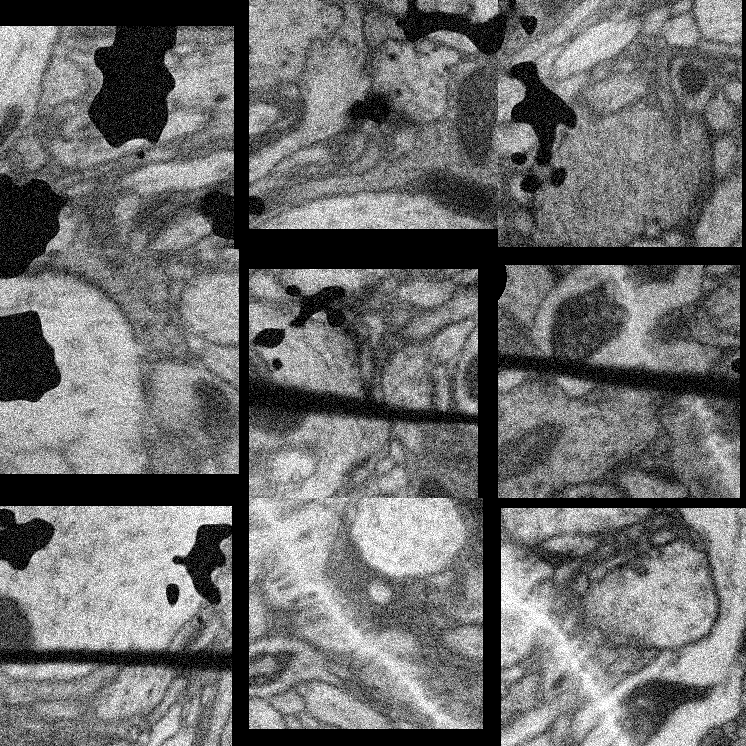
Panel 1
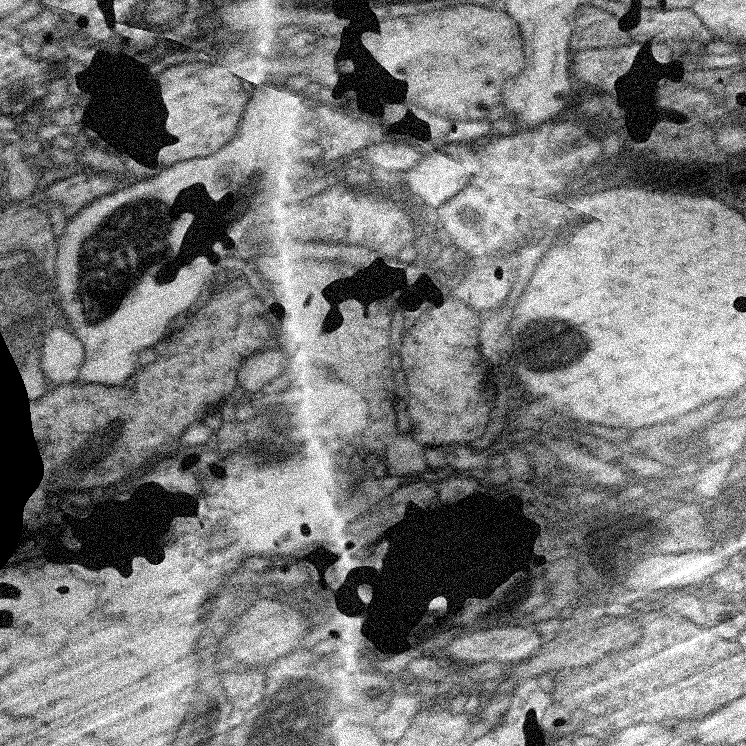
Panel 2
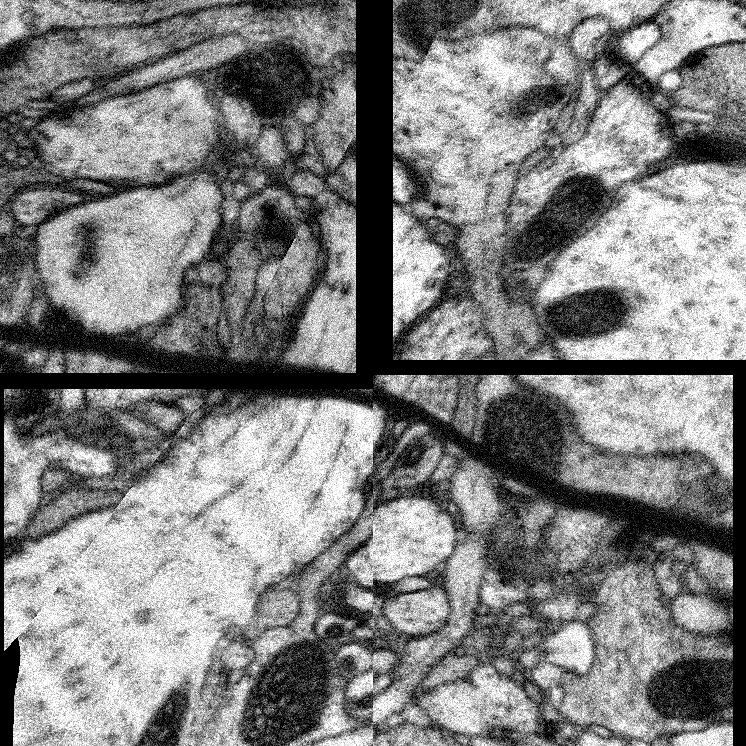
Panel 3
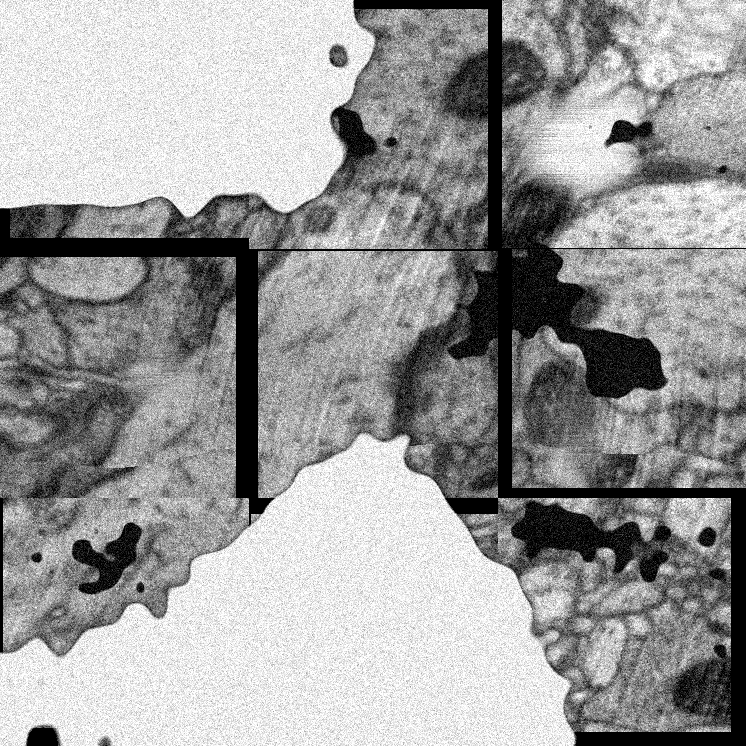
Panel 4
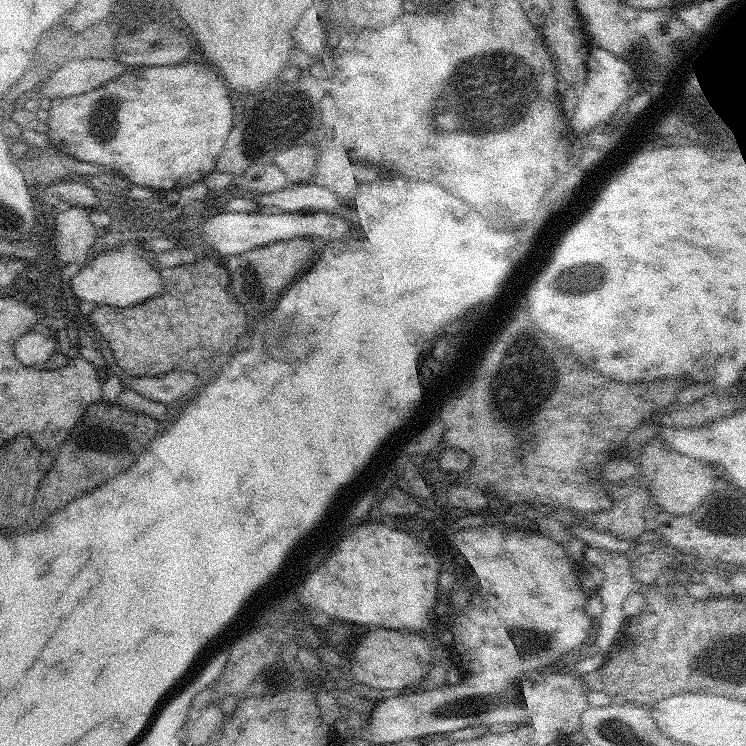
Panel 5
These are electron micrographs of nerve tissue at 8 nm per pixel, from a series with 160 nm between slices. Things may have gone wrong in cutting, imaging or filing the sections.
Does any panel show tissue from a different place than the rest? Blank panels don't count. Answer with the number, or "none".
none

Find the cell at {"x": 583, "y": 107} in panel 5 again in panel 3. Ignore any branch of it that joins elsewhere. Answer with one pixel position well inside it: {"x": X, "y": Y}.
{"x": 632, "y": 44}

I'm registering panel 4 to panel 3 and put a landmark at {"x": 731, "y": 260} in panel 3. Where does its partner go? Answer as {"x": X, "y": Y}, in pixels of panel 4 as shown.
{"x": 672, "y": 265}

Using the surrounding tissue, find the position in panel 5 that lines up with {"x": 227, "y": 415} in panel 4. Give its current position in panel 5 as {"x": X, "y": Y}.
{"x": 288, "y": 438}

